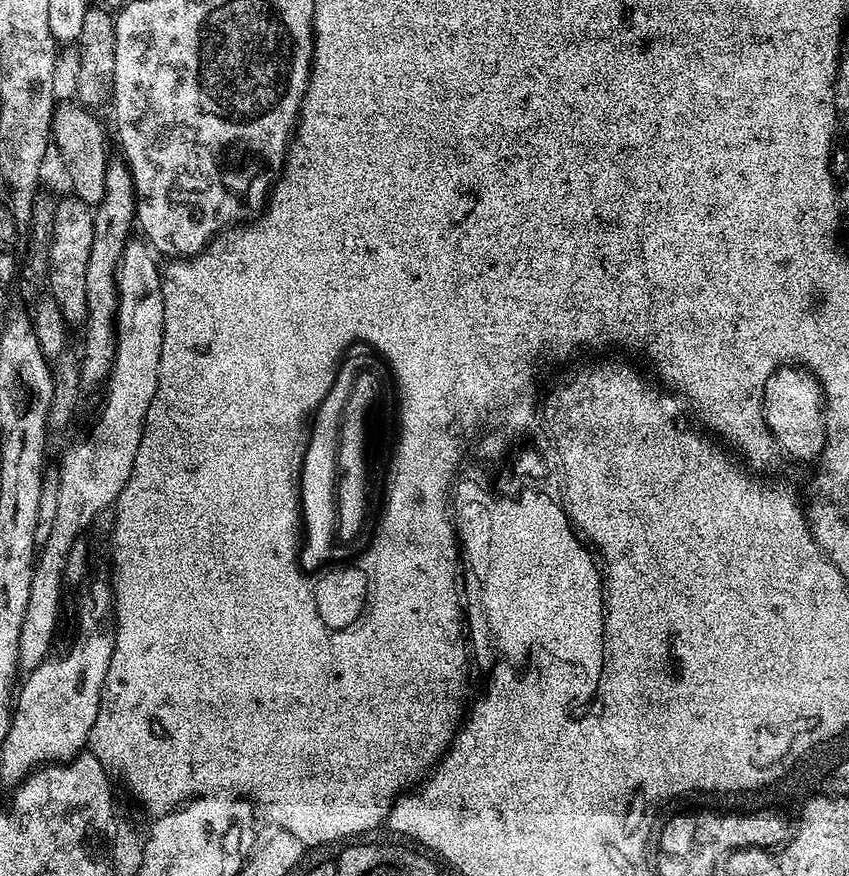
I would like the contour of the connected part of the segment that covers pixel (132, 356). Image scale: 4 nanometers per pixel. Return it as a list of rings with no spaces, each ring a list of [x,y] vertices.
[[[129,239],[121,251],[121,258],[116,267],[116,288],[120,292],[116,307],[116,357],[112,363],[112,373],[103,389],[104,405],[96,416],[88,436],[81,440],[73,439],[63,449],[64,461],[60,464],[58,475],[58,510],[54,514],[52,523],[47,529],[48,537],[43,537],[42,547],[36,557],[32,569],[30,582],[30,600],[26,602],[26,614],[22,618],[22,626],[18,634],[18,654],[16,655],[19,667],[25,673],[30,673],[42,663],[53,651],[52,638],[56,632],[56,622],[60,618],[60,586],[64,577],[64,563],[67,554],[74,548],[76,539],[83,534],[84,528],[92,524],[92,519],[99,512],[113,507],[126,482],[132,473],[134,458],[138,454],[140,439],[144,433],[144,419],[150,410],[150,402],[154,402],[154,394],[158,390],[158,366],[162,362],[162,338],[164,337],[164,299],[160,282],[162,268],[154,255],[153,249],[143,239]]]

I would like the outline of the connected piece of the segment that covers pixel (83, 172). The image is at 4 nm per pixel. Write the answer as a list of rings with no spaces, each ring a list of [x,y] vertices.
[[[79,102],[57,103],[52,114],[52,135],[51,143],[58,151],[64,155],[64,168],[68,171],[68,180],[72,183],[71,195],[83,204],[95,206],[102,202],[102,194],[106,194],[106,166],[110,159],[108,153],[108,136],[104,133],[104,128],[95,120],[93,113]]]

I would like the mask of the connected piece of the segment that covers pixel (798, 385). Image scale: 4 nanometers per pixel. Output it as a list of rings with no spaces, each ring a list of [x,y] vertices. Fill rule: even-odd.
[[[798,366],[781,368],[764,387],[764,420],[783,453],[802,462],[815,461],[824,449],[823,392],[819,380]]]

